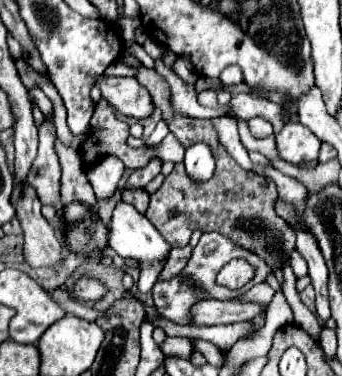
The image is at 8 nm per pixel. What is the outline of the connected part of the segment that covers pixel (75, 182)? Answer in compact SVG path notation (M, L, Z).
M57 138L57 156L59 156L59 164L63 168L63 180L61 180L61 198L63 204L71 204L71 202L83 202L85 206L97 210L97 200L93 194L91 184L87 184L89 180L85 180L83 172L81 172L81 158L77 158L77 150L65 146L59 138Z

